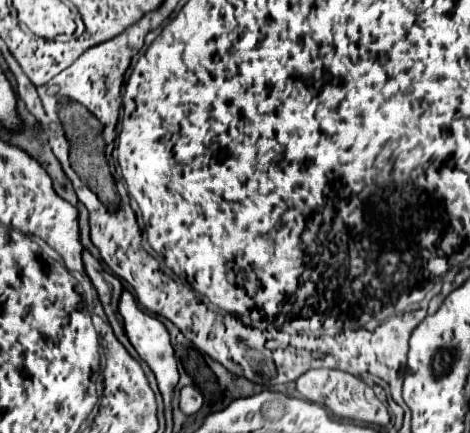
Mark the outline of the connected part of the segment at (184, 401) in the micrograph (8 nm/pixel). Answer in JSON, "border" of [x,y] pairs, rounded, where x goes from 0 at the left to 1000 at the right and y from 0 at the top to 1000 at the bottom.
{"border":[[[389,894],[385,898],[385,949],[394,958],[411,958],[428,940],[432,940],[432,912],[423,912],[423,903],[411,894]]]}

